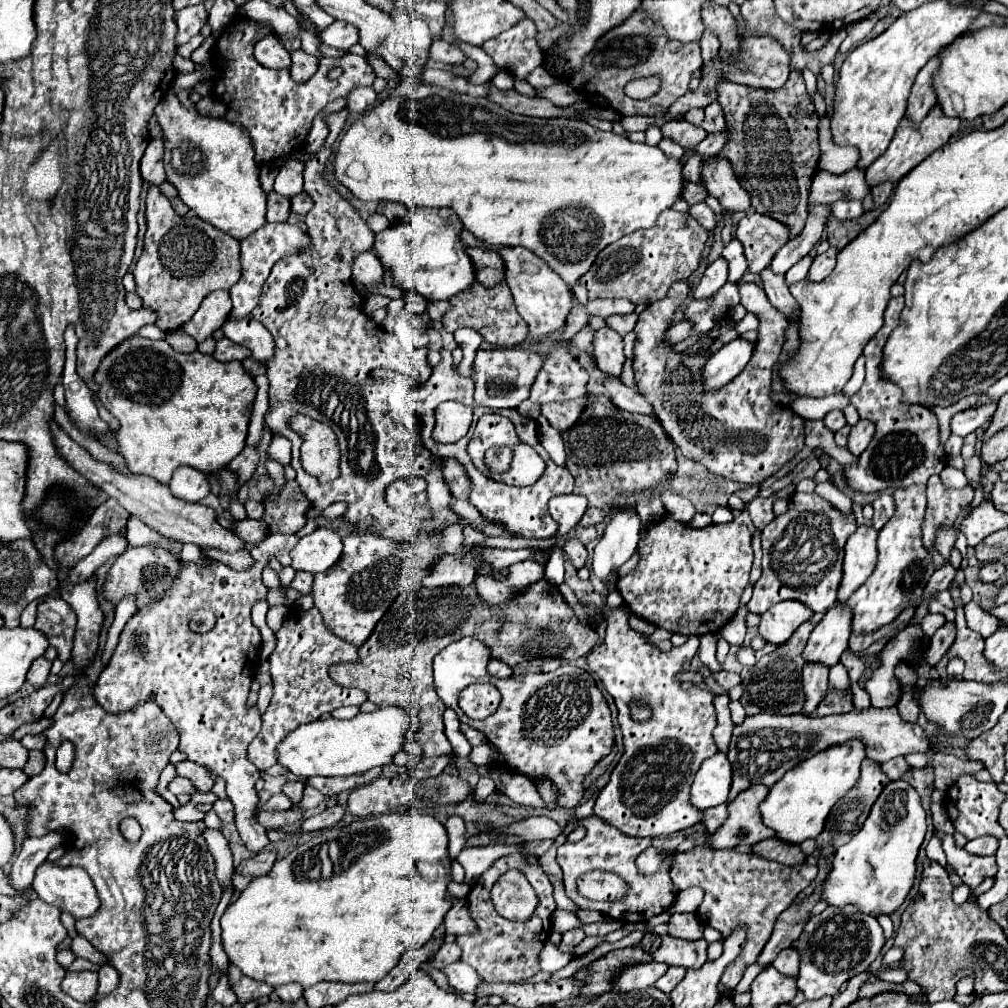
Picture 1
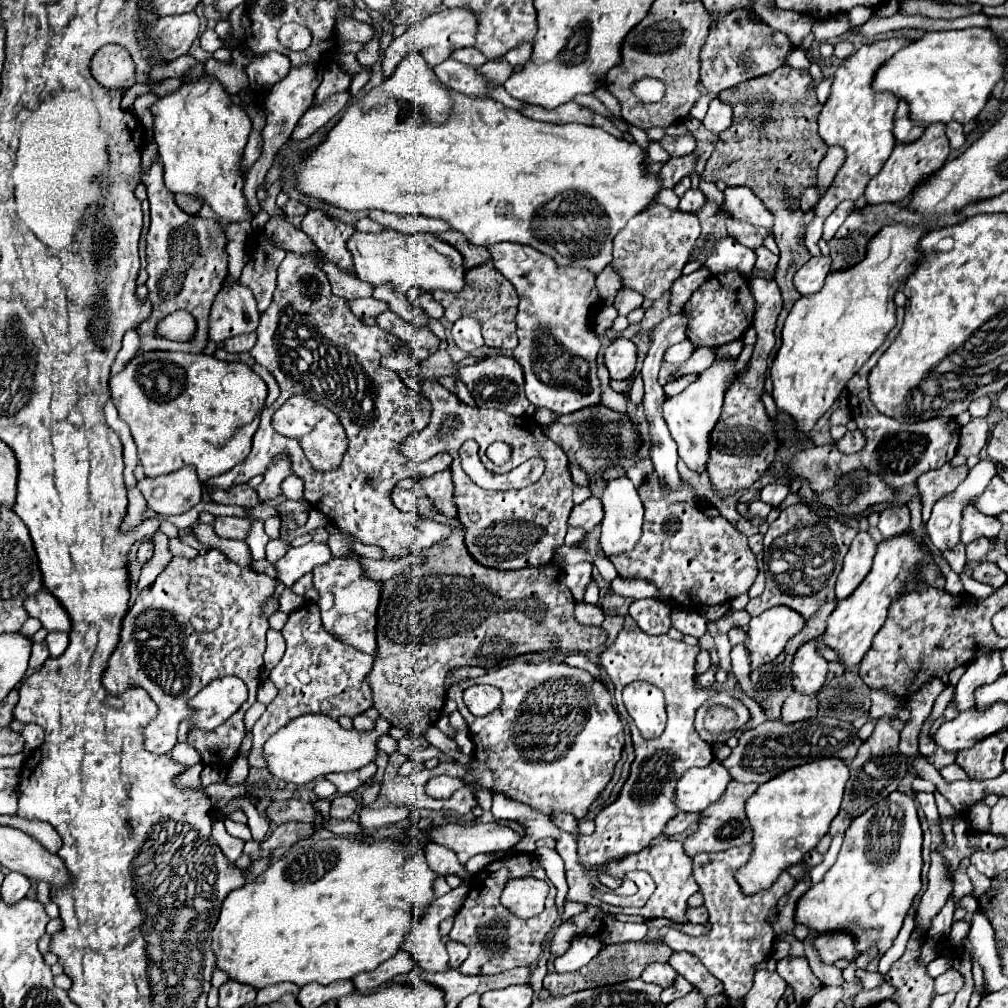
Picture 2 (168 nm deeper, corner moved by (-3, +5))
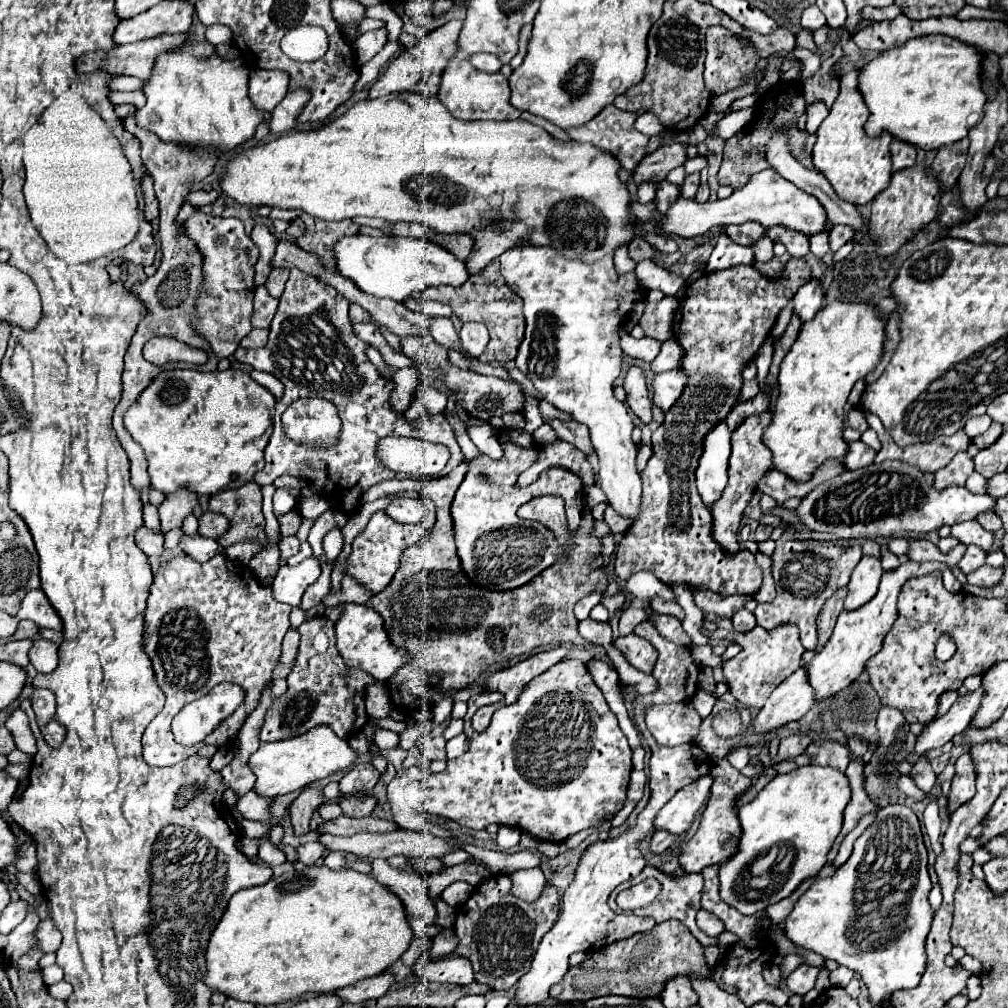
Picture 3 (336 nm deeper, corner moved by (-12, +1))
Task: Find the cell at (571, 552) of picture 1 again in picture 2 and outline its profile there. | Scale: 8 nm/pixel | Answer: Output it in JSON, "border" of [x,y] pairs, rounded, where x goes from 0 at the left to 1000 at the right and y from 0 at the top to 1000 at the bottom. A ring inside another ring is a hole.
{"border":[[[574,558],[574,560],[564,560],[561,562],[561,577],[563,583],[568,589],[570,599],[578,595],[578,589],[586,577],[586,560],[584,558]]]}

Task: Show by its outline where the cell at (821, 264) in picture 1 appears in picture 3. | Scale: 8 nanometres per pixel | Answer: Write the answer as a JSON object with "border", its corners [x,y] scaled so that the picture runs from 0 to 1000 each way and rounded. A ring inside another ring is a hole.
{"border":[[[806,276],[788,292],[788,310],[794,313],[796,319],[800,319],[808,315],[808,312],[815,306],[817,296],[819,292],[815,288],[815,280],[812,276]]]}

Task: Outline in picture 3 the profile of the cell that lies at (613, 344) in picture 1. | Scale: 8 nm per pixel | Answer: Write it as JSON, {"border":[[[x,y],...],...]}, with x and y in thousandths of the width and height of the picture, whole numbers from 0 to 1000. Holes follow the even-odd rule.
{"border":[[[625,363],[619,373],[619,387],[621,387],[621,399],[629,407],[629,411],[637,419],[647,417],[645,409],[645,397],[643,397],[643,385],[641,385],[641,373],[635,363]]]}

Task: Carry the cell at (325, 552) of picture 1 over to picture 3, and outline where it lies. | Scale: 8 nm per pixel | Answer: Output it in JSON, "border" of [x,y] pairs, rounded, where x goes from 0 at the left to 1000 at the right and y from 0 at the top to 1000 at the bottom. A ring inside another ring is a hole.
{"border":[[[308,552],[294,562],[282,560],[270,577],[272,593],[278,597],[284,597],[288,601],[296,601],[302,585],[310,577],[313,577],[317,567],[319,567],[319,562],[313,552]]]}

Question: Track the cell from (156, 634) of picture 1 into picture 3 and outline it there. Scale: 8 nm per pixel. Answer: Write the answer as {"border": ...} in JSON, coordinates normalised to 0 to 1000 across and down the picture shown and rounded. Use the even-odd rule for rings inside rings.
{"border":[[[216,550],[202,560],[194,558],[188,552],[179,552],[169,558],[163,558],[159,562],[159,565],[153,569],[153,579],[149,583],[147,601],[143,607],[143,647],[149,651],[155,677],[161,683],[161,687],[165,688],[165,698],[163,698],[161,706],[151,714],[151,718],[145,722],[145,726],[141,730],[143,754],[149,760],[171,760],[175,756],[188,752],[204,738],[226,740],[234,734],[244,712],[256,700],[260,683],[264,679],[268,679],[268,675],[270,675],[270,667],[278,655],[280,633],[282,633],[284,625],[288,623],[288,617],[286,617],[288,605],[290,603],[286,599],[272,595],[268,581],[262,581],[252,569],[248,569],[246,562],[232,558],[222,550]],[[218,677],[232,677],[232,679],[240,681],[244,687],[244,696],[239,698],[226,714],[222,714],[202,736],[188,740],[188,742],[177,738],[173,734],[173,728],[169,722],[171,712],[187,696],[204,690],[204,687],[208,687]]]}

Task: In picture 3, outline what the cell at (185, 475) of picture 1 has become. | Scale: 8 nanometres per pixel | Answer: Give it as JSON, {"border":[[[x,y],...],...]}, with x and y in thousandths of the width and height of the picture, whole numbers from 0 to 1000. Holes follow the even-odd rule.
{"border":[[[179,484],[177,488],[165,490],[163,498],[157,502],[159,518],[161,518],[161,528],[167,528],[171,524],[181,522],[183,514],[187,510],[190,510],[196,500],[198,500],[196,492],[192,492],[192,488],[188,488],[187,484]]]}

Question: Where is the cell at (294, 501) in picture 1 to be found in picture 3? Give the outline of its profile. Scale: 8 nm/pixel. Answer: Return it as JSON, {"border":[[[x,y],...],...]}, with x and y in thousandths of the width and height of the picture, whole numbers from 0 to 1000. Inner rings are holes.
{"border":[[[282,532],[278,536],[278,550],[280,550],[280,556],[286,556],[288,552],[292,552],[298,544],[298,536],[296,532]]]}

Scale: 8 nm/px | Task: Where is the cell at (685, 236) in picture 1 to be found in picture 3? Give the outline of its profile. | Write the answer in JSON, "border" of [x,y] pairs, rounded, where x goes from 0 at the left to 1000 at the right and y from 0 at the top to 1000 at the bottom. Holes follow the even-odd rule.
{"border":[[[629,236],[623,242],[623,252],[629,260],[635,260],[635,258],[649,258],[657,250],[653,250],[649,244],[645,244],[639,236]]]}

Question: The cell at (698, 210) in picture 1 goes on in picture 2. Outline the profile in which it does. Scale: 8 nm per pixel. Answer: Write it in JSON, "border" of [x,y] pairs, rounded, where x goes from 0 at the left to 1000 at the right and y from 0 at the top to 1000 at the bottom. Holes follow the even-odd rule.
{"border":[[[686,187],[684,190],[680,190],[680,192],[676,194],[674,208],[676,208],[676,210],[691,210],[697,202],[699,202],[699,194],[697,194],[697,190]]]}

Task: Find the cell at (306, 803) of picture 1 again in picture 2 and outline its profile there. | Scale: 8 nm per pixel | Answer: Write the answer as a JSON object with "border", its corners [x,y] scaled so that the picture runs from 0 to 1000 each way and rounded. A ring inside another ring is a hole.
{"border":[[[318,774],[318,776],[314,776],[314,780],[313,780],[313,788],[314,788],[316,792],[328,792],[328,790],[332,790],[332,786],[334,786],[334,782],[332,782],[328,776],[324,776],[324,774]]]}

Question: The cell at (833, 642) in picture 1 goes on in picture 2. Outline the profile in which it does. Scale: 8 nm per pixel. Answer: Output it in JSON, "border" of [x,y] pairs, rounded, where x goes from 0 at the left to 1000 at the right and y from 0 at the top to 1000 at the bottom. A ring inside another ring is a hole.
{"border":[[[814,631],[797,639],[791,645],[791,649],[787,653],[787,661],[785,661],[787,685],[797,687],[801,690],[813,687],[813,683],[818,677],[820,663],[822,663],[822,657],[811,649],[811,637],[814,637]]]}

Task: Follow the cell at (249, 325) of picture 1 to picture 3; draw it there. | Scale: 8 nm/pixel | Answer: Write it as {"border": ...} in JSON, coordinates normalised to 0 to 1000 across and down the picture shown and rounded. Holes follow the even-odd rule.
{"border":[[[198,208],[185,220],[185,230],[196,242],[202,252],[204,278],[196,296],[196,313],[192,325],[204,333],[216,355],[226,355],[234,349],[238,337],[250,327],[250,296],[252,296],[252,262],[256,258],[256,246],[244,234],[242,222],[236,216],[208,214]]]}

